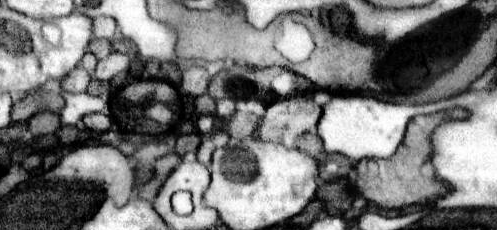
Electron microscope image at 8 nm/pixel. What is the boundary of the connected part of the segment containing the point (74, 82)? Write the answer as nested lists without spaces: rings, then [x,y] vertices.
[[[83,67],[73,69],[73,71],[61,81],[61,87],[63,87],[65,91],[73,91],[73,93],[85,91],[87,85],[89,85],[89,73],[87,73]]]

